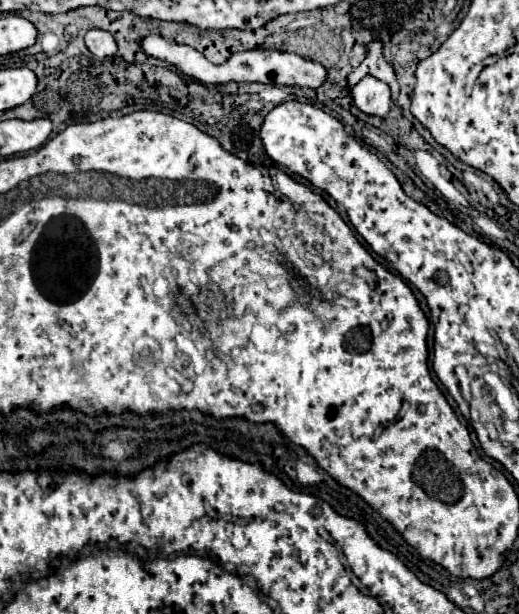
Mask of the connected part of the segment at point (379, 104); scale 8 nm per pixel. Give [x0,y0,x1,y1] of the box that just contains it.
[352,76,390,116]

